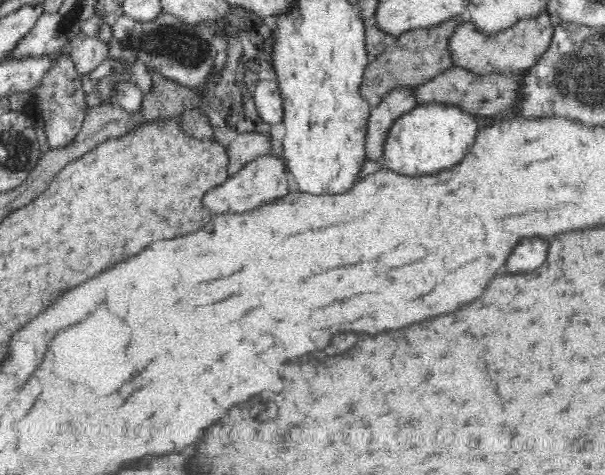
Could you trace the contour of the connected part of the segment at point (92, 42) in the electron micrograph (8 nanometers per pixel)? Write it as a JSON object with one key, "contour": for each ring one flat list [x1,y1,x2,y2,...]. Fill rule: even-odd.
{"contour":[[80,30,69,41,68,51,77,71,84,76,93,72,105,60,108,48,99,37,90,36]]}

